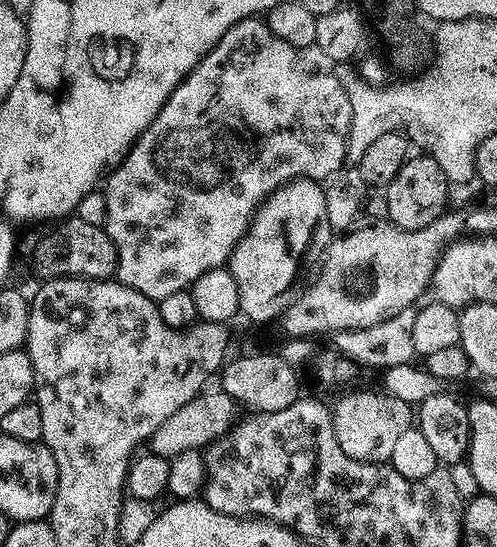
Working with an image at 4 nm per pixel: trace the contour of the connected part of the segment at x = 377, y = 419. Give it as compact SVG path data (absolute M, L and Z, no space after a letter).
M378 391L378 393L353 393L350 397L343 398L338 403L337 409L335 405L332 415L335 435L339 439L339 447L343 447L346 458L350 462L362 461L365 465L377 465L380 461L390 460L389 462L392 462L395 454L398 452L398 450L396 451L397 444L404 439L405 432L412 425L415 425L414 406L408 405L397 397L390 397L381 391Z

